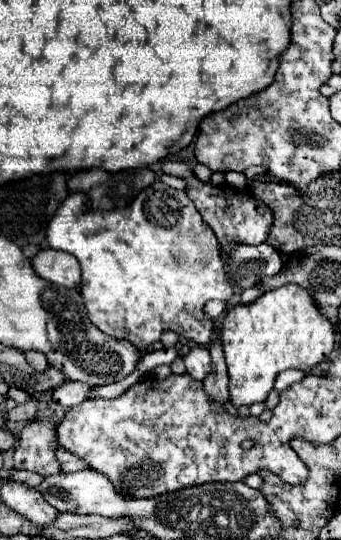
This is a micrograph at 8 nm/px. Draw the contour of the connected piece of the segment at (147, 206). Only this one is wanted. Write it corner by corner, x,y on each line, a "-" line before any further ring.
155,181
155,189
145,189
125,209
101,211
87,207
85,193
71,193
59,203
57,213
47,225
45,239
49,247
75,255
81,263
81,295
87,315
105,335
127,339
139,349
147,349
159,341
161,331
171,329
197,345
207,345
213,339
213,321
203,315
203,305
209,299
227,301
233,295
225,279
219,241
213,229
203,221
185,191
167,187

